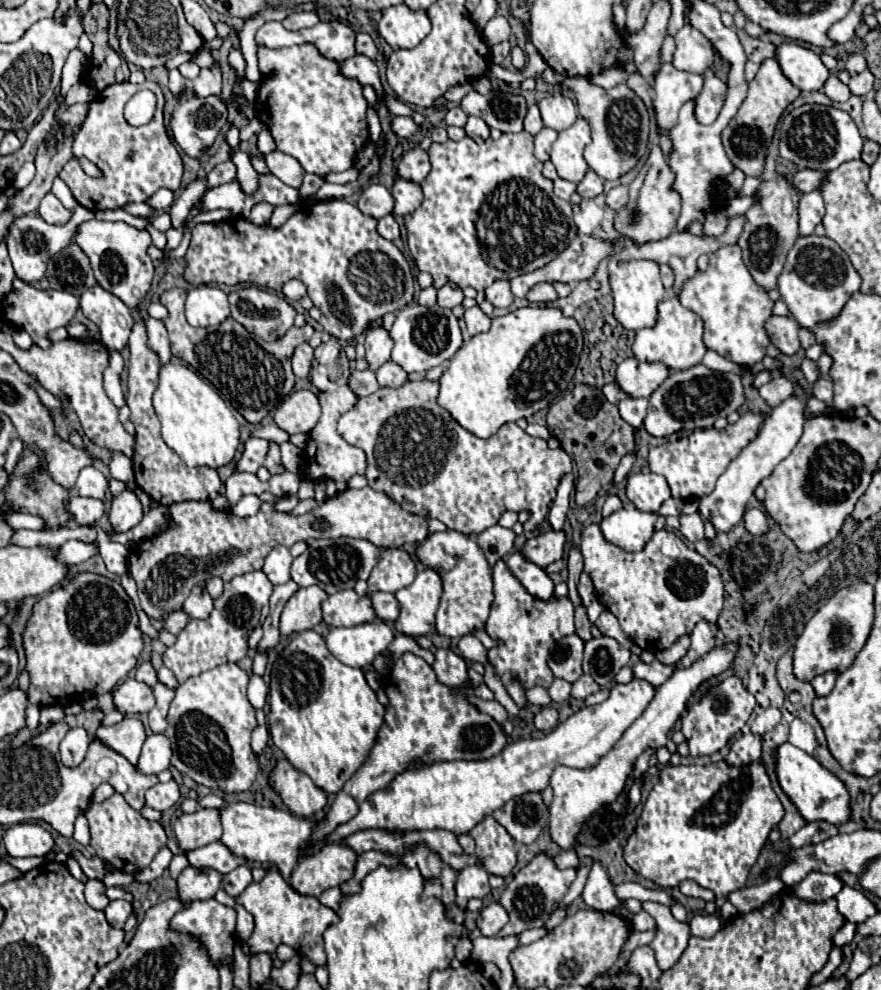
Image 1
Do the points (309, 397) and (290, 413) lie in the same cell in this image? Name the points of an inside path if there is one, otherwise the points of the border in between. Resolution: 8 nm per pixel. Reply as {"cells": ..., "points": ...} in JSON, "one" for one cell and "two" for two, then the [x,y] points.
{"cells":"one","points":[[299,409]]}

